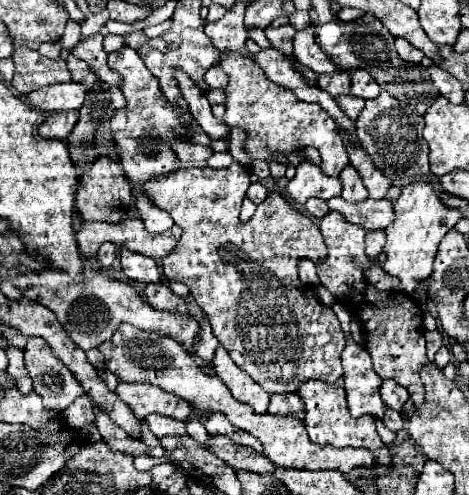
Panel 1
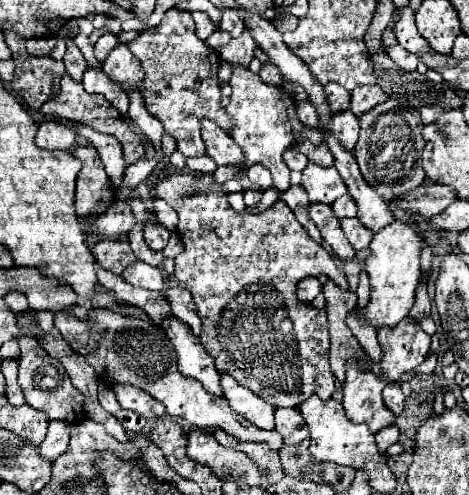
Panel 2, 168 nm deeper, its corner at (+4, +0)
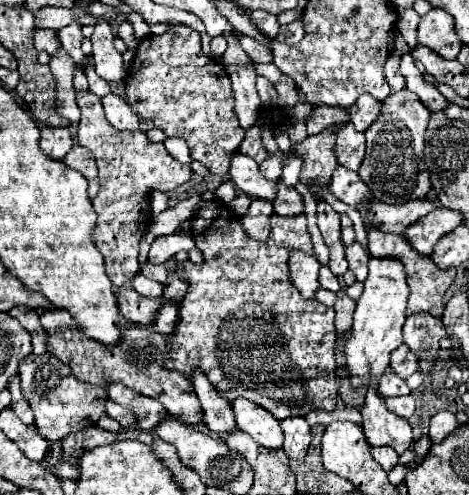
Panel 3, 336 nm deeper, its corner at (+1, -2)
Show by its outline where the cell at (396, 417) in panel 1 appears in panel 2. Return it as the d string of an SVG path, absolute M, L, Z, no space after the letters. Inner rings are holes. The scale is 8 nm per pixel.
M397 425L383 427L383 429L375 435L375 439L377 439L377 447L379 447L379 451L385 455L387 447L393 445L393 443L399 439L399 429L397 429Z

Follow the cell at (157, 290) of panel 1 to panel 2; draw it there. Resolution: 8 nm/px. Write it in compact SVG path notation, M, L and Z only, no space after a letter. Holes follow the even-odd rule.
M175 315L165 317L161 323L163 331L175 345L179 357L179 371L187 377L201 381L207 391L223 395L219 387L219 371L215 371L215 359L205 351L203 345L199 345L197 337L191 333L191 327Z

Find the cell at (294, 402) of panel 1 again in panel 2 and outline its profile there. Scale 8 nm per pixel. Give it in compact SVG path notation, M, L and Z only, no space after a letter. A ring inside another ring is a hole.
M275 409L275 431L283 437L285 445L299 445L309 435L297 409Z

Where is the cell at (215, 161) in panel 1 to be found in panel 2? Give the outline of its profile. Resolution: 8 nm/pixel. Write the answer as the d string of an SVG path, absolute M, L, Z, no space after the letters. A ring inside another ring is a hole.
M204 155L202 157L188 158L186 160L186 164L192 171L200 173L214 173L217 167L213 159L208 155Z

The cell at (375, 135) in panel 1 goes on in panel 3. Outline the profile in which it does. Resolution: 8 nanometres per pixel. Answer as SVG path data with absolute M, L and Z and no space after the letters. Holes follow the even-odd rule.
M408 90L388 95L382 103L380 114L366 135L366 157L360 167L362 181L370 187L376 201L406 203L412 199L426 199L432 185L424 163L424 133L428 127L430 111L418 96Z

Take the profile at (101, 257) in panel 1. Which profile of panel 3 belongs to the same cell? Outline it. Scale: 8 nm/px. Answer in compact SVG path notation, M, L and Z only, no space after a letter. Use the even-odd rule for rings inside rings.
M88 91L78 93L76 101L82 111L80 119L80 145L90 149L100 175L100 193L92 199L94 211L98 213L98 227L94 229L94 241L98 251L104 255L106 275L120 287L138 273L138 243L148 225L152 223L150 193L174 191L192 181L192 167L182 165L168 155L164 143L152 143L144 131L126 133L108 125L100 99Z

